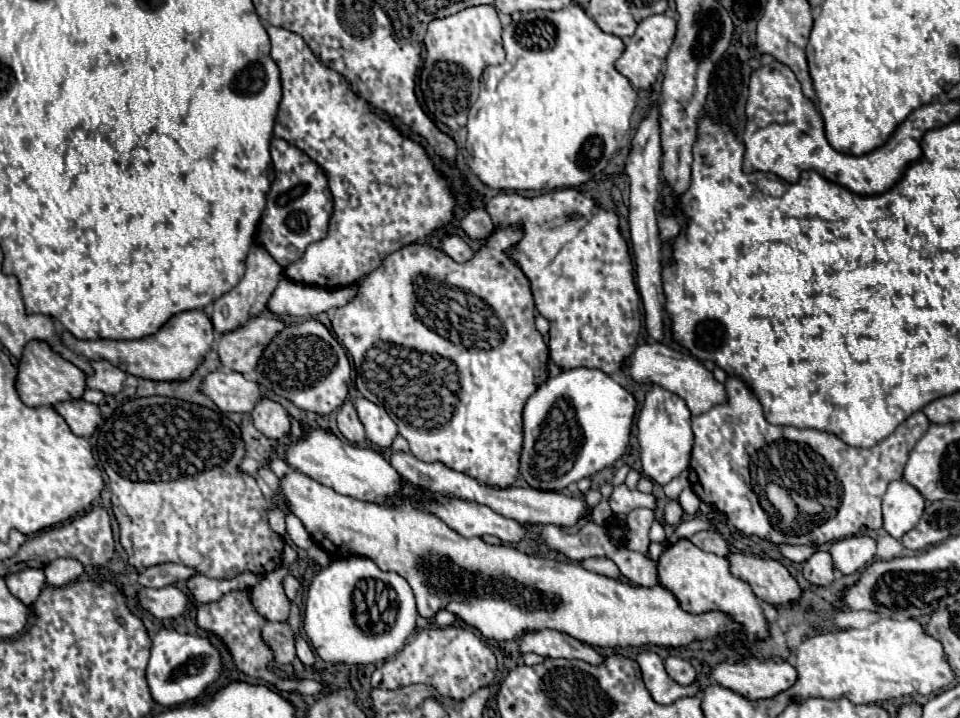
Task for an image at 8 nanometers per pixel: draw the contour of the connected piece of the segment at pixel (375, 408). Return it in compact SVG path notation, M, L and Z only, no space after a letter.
M357 399L355 407L357 407L357 415L361 423L365 425L367 439L379 445L381 449L391 447L391 441L397 435L397 425L385 413L385 409L381 409L381 405L375 405L367 399Z

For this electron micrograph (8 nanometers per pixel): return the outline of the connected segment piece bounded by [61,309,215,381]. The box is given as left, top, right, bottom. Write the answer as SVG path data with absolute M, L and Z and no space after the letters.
M195 309L173 315L155 335L135 341L111 341L111 339L81 341L75 339L69 331L63 331L61 339L77 355L87 357L89 361L105 359L129 375L137 375L151 381L187 381L203 363L205 355L211 351L215 335L209 315L205 315L201 309Z

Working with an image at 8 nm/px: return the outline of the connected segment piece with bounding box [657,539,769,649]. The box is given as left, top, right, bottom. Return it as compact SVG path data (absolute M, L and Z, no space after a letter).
M679 539L677 543L669 545L667 551L663 551L663 555L657 561L657 571L659 571L659 585L669 589L687 613L709 613L709 609L717 609L725 613L725 617L741 625L737 633L723 633L721 637L715 637L717 645L723 645L729 649L747 647L747 639L751 635L755 639L769 637L769 623L759 599L755 597L747 581L733 577L729 569L729 561L725 557L707 553L695 547L689 539Z

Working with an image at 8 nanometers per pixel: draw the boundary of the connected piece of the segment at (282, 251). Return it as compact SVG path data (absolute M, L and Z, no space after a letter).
M273 139L271 157L275 165L275 181L267 193L267 205L261 215L257 241L281 267L289 267L303 257L309 243L321 241L327 235L333 197L321 167L295 145L283 139Z

